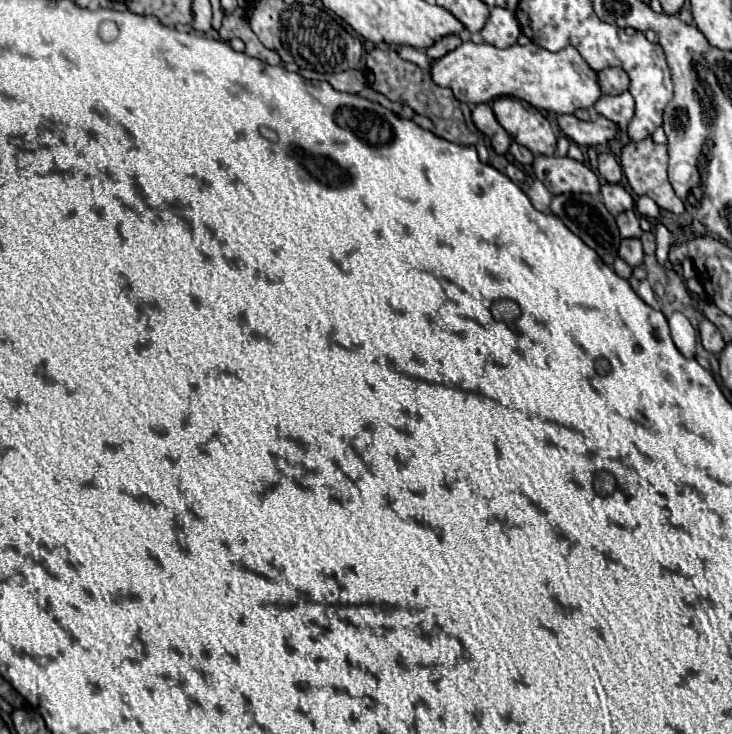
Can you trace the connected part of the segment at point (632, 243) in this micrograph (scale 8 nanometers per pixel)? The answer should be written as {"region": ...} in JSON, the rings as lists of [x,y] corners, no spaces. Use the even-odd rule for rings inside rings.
{"region":[[[625,238],[625,240],[621,240],[619,256],[621,256],[629,266],[641,266],[641,264],[643,264],[641,240],[639,240],[639,238]]]}

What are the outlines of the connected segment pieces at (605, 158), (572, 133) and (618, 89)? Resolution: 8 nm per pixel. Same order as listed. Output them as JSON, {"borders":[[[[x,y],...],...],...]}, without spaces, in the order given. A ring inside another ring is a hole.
{"borders":[[[[599,154],[599,174],[611,184],[621,180],[621,166],[613,154]]],[[[559,114],[557,124],[567,134],[567,138],[577,142],[579,146],[601,144],[605,140],[611,140],[617,132],[617,126],[603,116],[585,122],[585,120],[575,118],[573,114]]],[[[619,68],[601,70],[597,74],[597,80],[599,80],[599,88],[601,88],[603,94],[621,94],[629,86],[627,74],[623,70],[619,70]]]]}

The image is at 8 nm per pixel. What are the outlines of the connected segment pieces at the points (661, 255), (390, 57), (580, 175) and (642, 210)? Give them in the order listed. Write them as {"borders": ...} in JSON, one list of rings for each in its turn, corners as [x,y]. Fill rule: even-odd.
{"borders":[[[[657,222],[657,226],[655,226],[653,232],[655,232],[655,236],[657,236],[657,252],[655,252],[657,262],[659,262],[659,264],[667,264],[667,252],[669,252],[669,246],[671,246],[671,242],[673,242],[671,232],[665,228],[663,222]]],[[[395,48],[371,50],[367,54],[367,62],[365,62],[365,76],[367,76],[367,84],[371,90],[387,96],[393,102],[407,104],[417,114],[427,116],[435,124],[435,134],[439,138],[445,138],[445,140],[455,142],[455,144],[477,144],[479,138],[469,132],[469,128],[463,120],[459,102],[455,100],[453,92],[449,88],[441,88],[441,86],[433,84],[433,80],[429,78],[429,72],[403,60]]],[[[535,156],[533,162],[535,176],[549,188],[551,194],[565,192],[599,192],[599,178],[585,164],[565,156]]],[[[639,196],[637,198],[637,202],[635,202],[635,210],[641,214],[641,216],[645,216],[645,218],[653,218],[653,220],[661,220],[661,214],[659,214],[659,206],[651,200],[651,198],[647,198],[647,196]]]]}

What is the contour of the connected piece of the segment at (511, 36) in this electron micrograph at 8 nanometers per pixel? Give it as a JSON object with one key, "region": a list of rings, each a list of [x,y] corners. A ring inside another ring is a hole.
{"region":[[[499,6],[491,8],[489,20],[481,30],[481,38],[491,46],[507,48],[515,44],[519,36],[521,36],[521,26],[517,22],[515,12],[509,12],[507,8],[499,8]]]}

